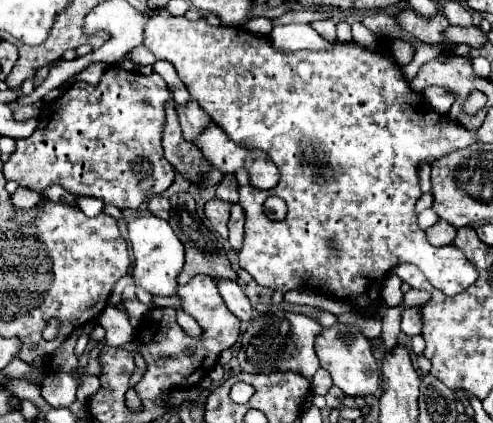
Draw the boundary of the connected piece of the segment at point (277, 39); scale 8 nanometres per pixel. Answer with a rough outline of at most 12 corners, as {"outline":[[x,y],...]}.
{"outline":[[278,25],[270,31],[272,47],[282,53],[322,51],[324,41],[310,25]]}

